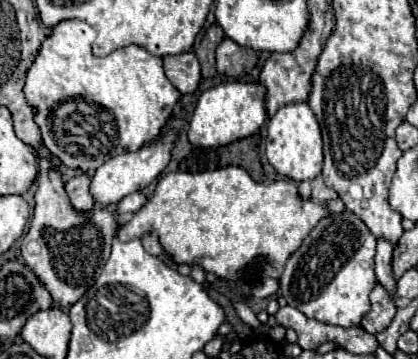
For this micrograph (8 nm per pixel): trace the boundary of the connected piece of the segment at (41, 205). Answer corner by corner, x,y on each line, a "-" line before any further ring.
41,145
35,149
35,155
39,157
39,185
35,193
33,221
21,241
21,255
25,265
35,271
39,281
53,295
55,303
67,311
95,283
97,275
101,275
111,253
117,221
113,211
105,207
93,207
85,213
75,211
65,193
59,167
51,163
53,153

